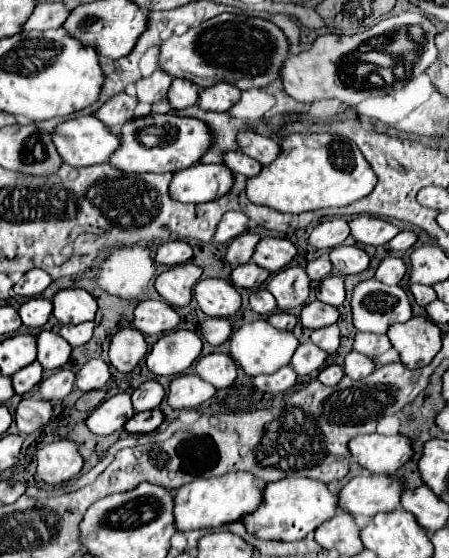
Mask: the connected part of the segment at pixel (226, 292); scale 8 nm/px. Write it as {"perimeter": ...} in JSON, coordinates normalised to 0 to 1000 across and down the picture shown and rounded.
{"perimeter":[[[452,500],[434,511],[434,536],[465,568],[514,568],[537,550],[537,529],[506,500]]]}

